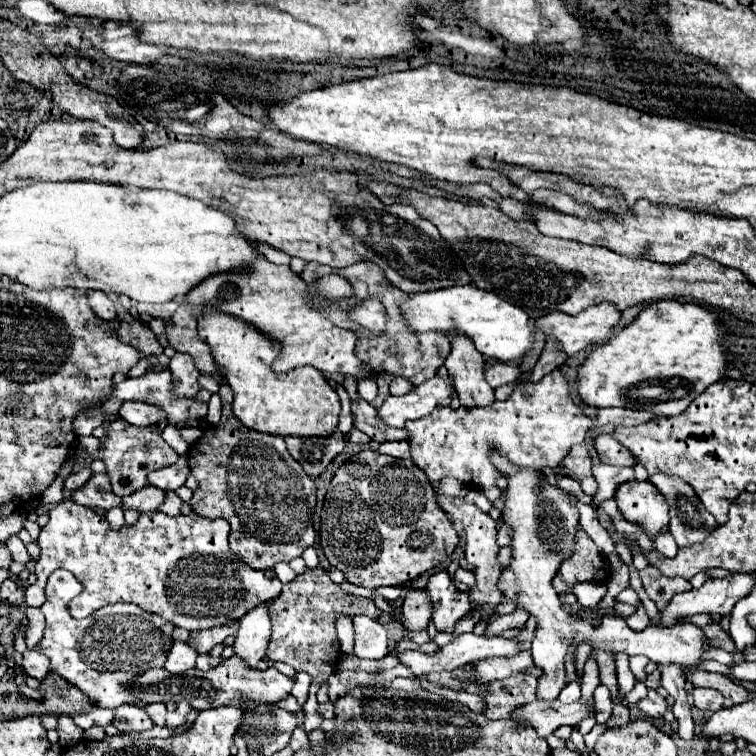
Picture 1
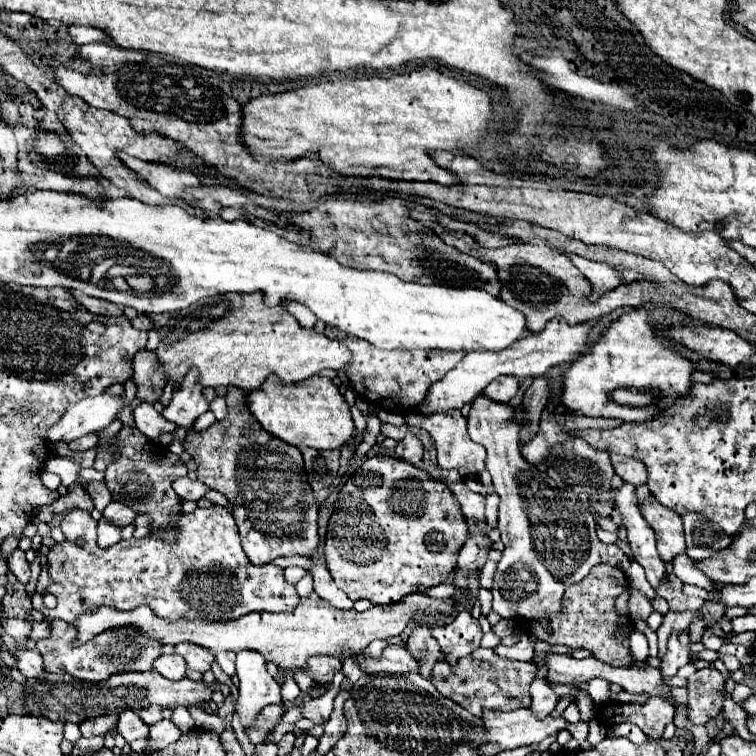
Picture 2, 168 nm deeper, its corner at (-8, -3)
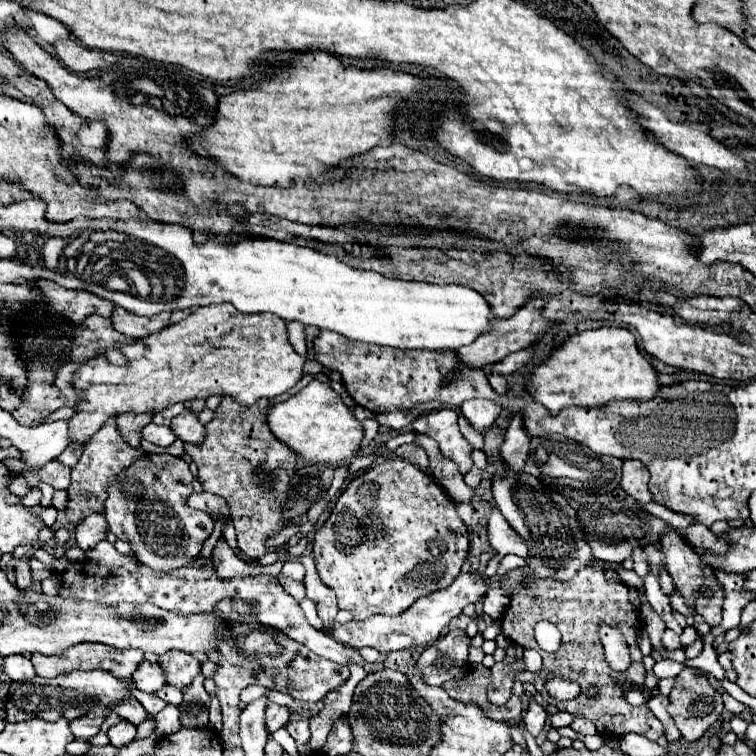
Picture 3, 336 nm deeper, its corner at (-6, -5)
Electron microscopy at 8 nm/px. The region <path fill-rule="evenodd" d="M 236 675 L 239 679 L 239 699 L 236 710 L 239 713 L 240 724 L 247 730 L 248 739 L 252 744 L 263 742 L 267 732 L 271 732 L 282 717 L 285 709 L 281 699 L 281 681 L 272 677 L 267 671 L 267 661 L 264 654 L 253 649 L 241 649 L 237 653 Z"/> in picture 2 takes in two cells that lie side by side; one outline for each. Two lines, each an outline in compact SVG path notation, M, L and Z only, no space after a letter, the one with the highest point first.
M241 649L236 658L236 675L240 682L236 710L240 724L247 729L253 726L254 719L264 707L282 704L281 681L267 671L267 661L259 651Z
M272 704L264 707L254 719L253 726L247 728L248 739L252 744L263 742L267 732L271 732L282 717L285 709L283 704Z

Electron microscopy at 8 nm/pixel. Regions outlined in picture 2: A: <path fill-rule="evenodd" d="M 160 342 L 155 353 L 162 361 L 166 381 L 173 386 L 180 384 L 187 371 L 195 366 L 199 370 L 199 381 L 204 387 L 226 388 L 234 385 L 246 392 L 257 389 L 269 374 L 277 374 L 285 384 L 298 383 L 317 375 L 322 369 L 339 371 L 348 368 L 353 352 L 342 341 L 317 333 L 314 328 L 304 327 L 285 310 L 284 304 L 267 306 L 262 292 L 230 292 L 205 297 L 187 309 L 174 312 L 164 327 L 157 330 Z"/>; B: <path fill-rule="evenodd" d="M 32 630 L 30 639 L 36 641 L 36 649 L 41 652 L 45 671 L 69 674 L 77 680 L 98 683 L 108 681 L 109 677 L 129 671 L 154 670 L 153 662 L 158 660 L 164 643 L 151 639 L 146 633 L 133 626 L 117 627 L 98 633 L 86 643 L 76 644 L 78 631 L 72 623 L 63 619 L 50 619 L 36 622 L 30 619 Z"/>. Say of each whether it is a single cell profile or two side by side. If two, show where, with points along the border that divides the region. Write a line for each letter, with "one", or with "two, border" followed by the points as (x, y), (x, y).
A: one
B: two, border (48, 620), (49, 634), (36, 641)

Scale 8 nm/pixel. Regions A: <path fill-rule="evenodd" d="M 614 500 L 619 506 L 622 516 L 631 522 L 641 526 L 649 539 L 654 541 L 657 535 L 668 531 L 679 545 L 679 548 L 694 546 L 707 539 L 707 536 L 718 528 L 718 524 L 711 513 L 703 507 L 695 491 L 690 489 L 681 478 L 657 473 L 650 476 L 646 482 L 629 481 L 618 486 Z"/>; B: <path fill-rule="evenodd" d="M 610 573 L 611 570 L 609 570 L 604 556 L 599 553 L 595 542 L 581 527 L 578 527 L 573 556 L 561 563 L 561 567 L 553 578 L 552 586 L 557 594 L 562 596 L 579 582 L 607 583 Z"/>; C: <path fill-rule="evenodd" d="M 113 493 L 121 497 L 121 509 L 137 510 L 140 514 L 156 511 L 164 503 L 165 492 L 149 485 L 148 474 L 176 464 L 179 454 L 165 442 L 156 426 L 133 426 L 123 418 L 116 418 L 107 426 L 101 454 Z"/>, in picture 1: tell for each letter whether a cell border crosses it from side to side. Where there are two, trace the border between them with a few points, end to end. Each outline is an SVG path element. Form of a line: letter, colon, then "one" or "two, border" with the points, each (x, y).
A: two, border (648, 480), (664, 497), (669, 507), (668, 530)
B: one
C: two, border (150, 486), (145, 486), (121, 497)

